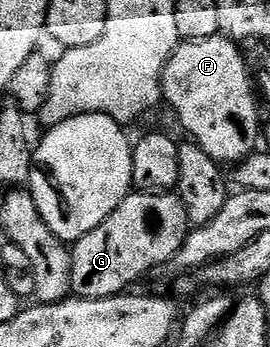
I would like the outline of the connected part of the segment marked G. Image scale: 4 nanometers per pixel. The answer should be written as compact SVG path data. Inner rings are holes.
M131 192L127 194L118 207L114 209L104 221L96 228L92 228L92 232L88 232L77 242L73 243L70 250L70 292L76 298L115 298L118 294L129 291L133 282L138 282L145 276L149 270L154 270L157 266L165 267L170 259L176 256L176 252L180 252L180 248L184 244L184 240L191 232L191 224L188 220L188 212L184 212L184 204L178 199L177 193L174 192Z

